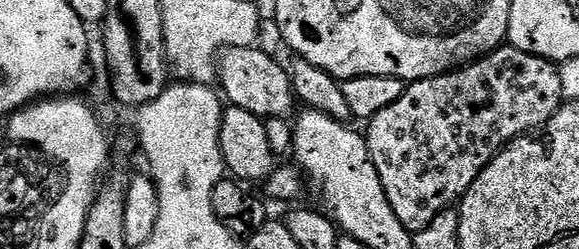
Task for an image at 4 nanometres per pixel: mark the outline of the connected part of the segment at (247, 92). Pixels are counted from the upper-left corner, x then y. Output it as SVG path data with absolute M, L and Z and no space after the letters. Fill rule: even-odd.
M234 45L221 52L216 63L216 79L219 84L222 82L221 94L227 100L230 98L233 106L248 109L248 113L260 115L263 120L286 119L289 111L296 107L289 70L258 45Z

